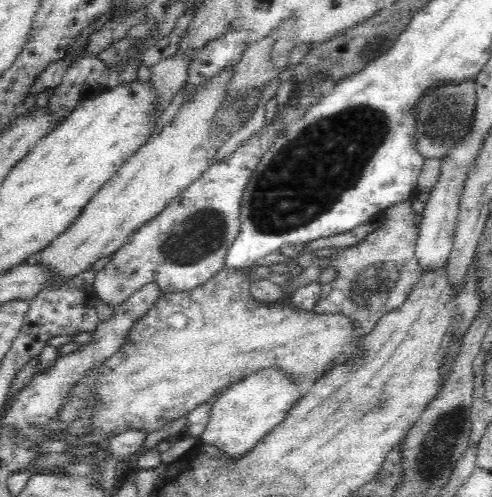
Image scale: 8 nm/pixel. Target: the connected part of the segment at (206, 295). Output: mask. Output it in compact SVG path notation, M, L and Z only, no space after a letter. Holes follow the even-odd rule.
M224 266L205 284L193 290L161 294L145 316L142 316L130 330L127 342L110 356L102 368L95 368L93 372L89 372L89 376L85 376L85 380L77 384L77 388L71 394L71 402L61 410L61 417L70 421L76 410L86 401L86 394L95 391L95 395L99 397L99 404L93 420L93 429L86 434L87 436L103 434L114 437L131 430L132 427L145 427L148 434L161 430L165 424L181 416L187 416L191 410L207 402L213 394L223 392L233 383L247 378L257 370L263 370L264 367L283 367L287 373L293 373L299 379L301 386L307 388L332 369L327 366L329 361L334 362L334 366L339 366L348 359L363 338L353 337L351 320L341 313L315 314L312 310L295 312L291 305L267 306L267 324L257 322L255 318L251 318L257 310L253 301L247 276L231 266ZM175 314L187 318L187 322L181 328L173 326L171 322ZM251 328L267 330L267 334L249 336Z

